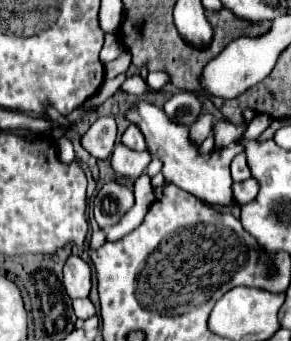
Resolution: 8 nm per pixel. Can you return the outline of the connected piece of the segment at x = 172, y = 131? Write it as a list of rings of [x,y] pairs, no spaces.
[[[143,100],[127,110],[125,120],[135,124],[143,132],[149,154],[153,158],[159,158],[163,163],[161,172],[167,182],[191,192],[195,198],[205,200],[209,204],[233,204],[233,198],[231,198],[233,180],[229,174],[229,164],[231,164],[233,156],[237,156],[239,152],[245,150],[243,144],[231,144],[227,150],[197,154],[197,146],[193,146],[189,142],[187,128],[183,128],[179,124],[171,124],[171,120],[167,120],[167,116],[161,108],[149,104],[149,102],[143,102]]]

